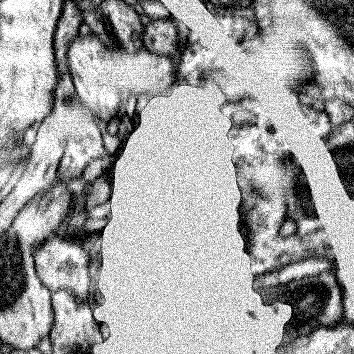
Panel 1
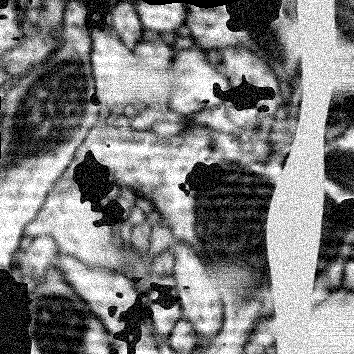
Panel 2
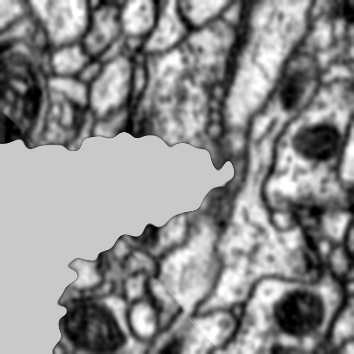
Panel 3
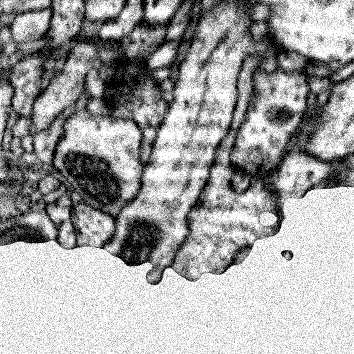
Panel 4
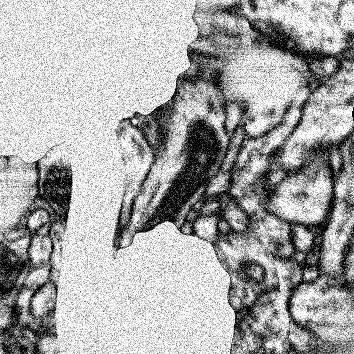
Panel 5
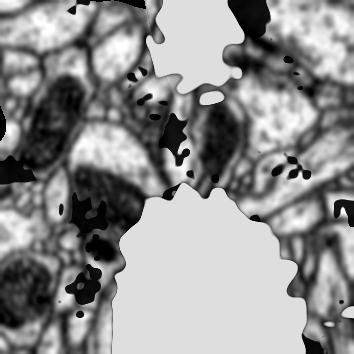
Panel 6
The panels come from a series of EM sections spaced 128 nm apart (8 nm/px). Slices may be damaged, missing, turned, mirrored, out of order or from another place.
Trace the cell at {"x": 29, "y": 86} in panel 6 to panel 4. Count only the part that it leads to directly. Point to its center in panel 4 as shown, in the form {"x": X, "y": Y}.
{"x": 31, "y": 26}

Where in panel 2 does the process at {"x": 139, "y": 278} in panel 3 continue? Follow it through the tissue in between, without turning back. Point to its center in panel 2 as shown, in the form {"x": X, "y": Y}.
{"x": 163, "y": 265}

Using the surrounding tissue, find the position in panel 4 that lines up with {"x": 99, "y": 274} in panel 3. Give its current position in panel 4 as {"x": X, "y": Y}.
{"x": 36, "y": 201}

